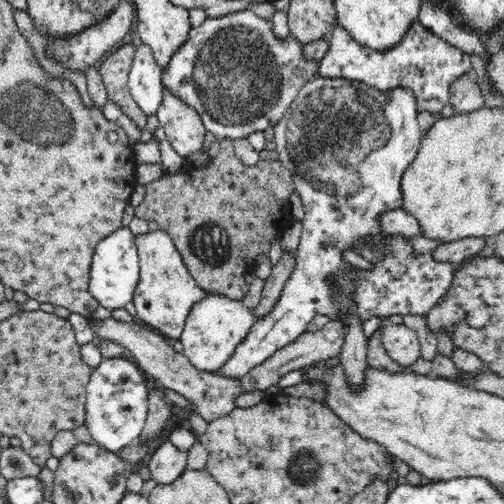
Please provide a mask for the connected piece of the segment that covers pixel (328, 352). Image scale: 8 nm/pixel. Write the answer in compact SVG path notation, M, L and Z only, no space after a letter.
M332 319L322 329L315 332L306 330L297 339L294 339L294 342L289 342L284 348L270 355L270 358L267 358L262 364L255 366L249 373L241 376L238 379L240 391L242 393L254 392L255 390L265 391L270 386L274 386L284 374L288 374L292 370L310 366L314 362L338 358L343 342L344 323L338 321L338 319Z

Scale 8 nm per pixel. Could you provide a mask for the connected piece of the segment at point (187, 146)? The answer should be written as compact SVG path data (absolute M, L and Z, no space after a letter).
M163 89L163 99L157 111L159 134L168 139L174 152L188 158L189 154L200 150L206 129L199 115L190 106L182 103L168 89Z

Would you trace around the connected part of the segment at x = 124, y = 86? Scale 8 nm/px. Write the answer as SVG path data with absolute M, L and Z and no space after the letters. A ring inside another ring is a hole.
M125 41L119 50L108 56L100 64L99 73L102 77L108 100L111 100L122 110L130 121L142 133L148 127L148 116L140 110L129 91L129 72L136 53L137 43Z

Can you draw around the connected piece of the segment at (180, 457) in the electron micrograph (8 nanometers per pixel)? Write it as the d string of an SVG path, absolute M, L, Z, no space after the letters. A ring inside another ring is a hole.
M170 441L164 442L148 460L148 469L158 485L170 485L187 470L188 454Z

